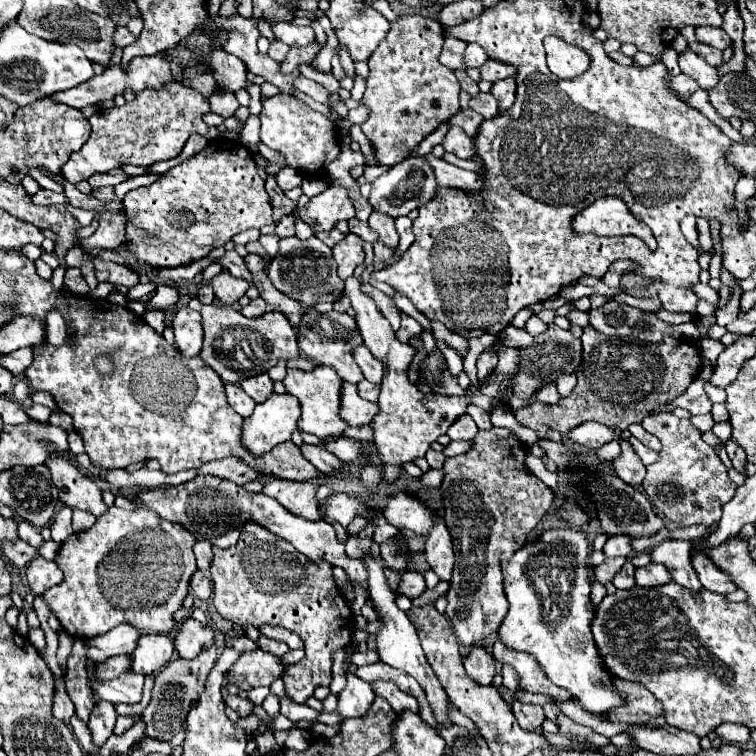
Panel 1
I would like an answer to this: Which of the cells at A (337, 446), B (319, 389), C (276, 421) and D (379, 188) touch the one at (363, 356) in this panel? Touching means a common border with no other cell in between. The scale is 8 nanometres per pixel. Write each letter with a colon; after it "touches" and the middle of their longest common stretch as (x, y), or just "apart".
A: apart
B: apart
C: apart
D: apart

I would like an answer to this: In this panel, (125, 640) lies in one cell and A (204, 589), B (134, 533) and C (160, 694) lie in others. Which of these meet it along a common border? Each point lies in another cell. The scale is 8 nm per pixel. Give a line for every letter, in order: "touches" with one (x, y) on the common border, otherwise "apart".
A: apart
B: touches (114, 628)
C: apart

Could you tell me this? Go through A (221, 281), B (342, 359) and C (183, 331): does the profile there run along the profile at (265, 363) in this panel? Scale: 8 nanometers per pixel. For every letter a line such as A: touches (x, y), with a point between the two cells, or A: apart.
A: touches (222, 304)
B: touches (297, 342)
C: touches (201, 324)

